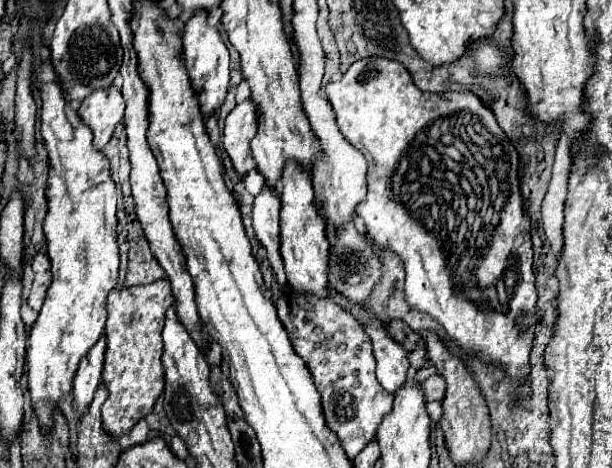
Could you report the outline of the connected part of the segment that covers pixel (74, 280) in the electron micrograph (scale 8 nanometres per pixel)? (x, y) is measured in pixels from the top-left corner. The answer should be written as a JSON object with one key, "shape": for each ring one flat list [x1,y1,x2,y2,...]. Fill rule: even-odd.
{"shape":[[49,58,37,68,37,90,43,102,41,136,49,158,49,178,45,188,47,214,43,218,43,234,47,240,47,256,51,258,53,282,37,324,27,338,27,378,34,411,39,416,39,422,49,428,51,412,55,410,57,402,69,394,71,386,75,394,75,410,81,418,101,382,103,354,107,348,107,338,101,336,107,320,105,306,109,290,117,284,119,268,117,188,111,180,109,160,101,150,93,148,91,128,81,122,79,112,65,98,63,86]]}

